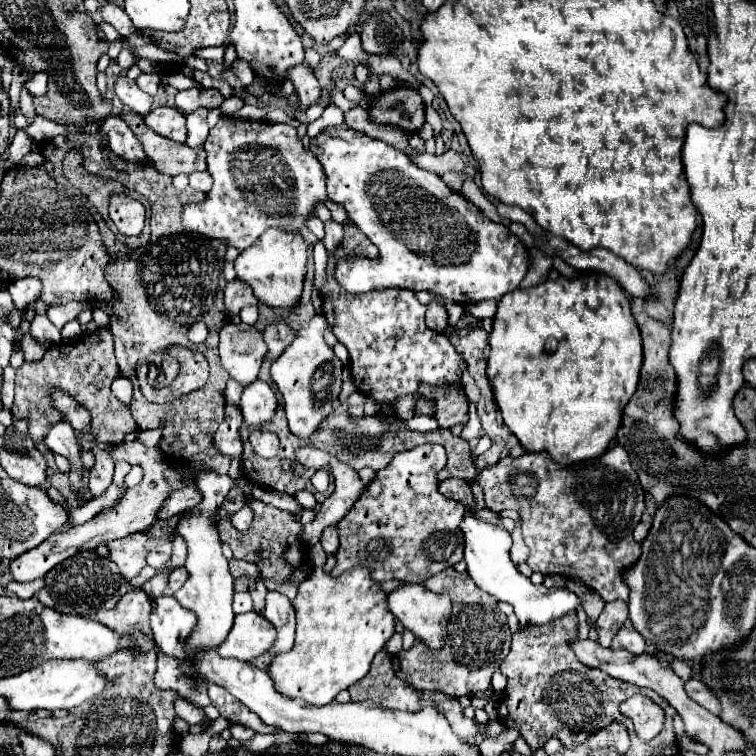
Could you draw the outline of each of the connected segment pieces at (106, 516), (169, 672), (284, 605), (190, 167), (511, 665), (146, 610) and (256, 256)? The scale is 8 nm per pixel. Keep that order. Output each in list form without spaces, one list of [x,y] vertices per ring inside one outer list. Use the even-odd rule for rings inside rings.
[[[130,442],[130,444],[120,444],[112,449],[112,457],[114,461],[124,460],[130,465],[140,466],[144,470],[144,476],[140,480],[140,484],[136,484],[134,488],[128,488],[124,498],[120,500],[120,504],[116,504],[110,510],[104,510],[100,514],[96,514],[92,520],[84,522],[84,524],[76,524],[76,526],[68,526],[64,532],[56,532],[54,536],[50,536],[50,540],[44,540],[42,544],[38,544],[38,548],[32,548],[26,554],[20,554],[18,558],[14,558],[8,566],[8,574],[12,580],[16,582],[32,582],[42,578],[48,570],[52,570],[56,564],[64,562],[66,558],[90,550],[94,552],[100,544],[106,544],[110,540],[118,540],[118,538],[126,538],[130,534],[136,534],[146,530],[150,524],[154,524],[156,520],[156,512],[162,506],[162,502],[168,498],[168,494],[172,492],[170,484],[166,482],[163,476],[164,470],[169,467],[166,456],[161,452],[158,446],[149,448],[142,442]]]
[[[158,652],[158,668],[154,674],[154,684],[160,690],[176,690],[178,696],[190,700],[196,706],[210,706],[210,698],[206,694],[206,684],[202,682],[200,686],[194,686],[184,674],[180,672],[180,662],[174,660],[174,656],[166,656],[164,652]]]
[[[268,590],[266,606],[262,614],[278,632],[276,642],[270,648],[270,656],[290,650],[294,646],[294,636],[296,636],[296,620],[294,620],[294,608],[290,600],[278,590]]]
[[[122,108],[118,116],[130,126],[134,136],[140,140],[146,156],[152,160],[154,168],[160,174],[176,176],[176,174],[192,174],[196,170],[206,170],[206,152],[204,148],[190,148],[186,144],[178,144],[174,140],[166,140],[146,128],[144,118]]]
[[[576,612],[546,626],[522,628],[512,634],[512,648],[500,664],[508,686],[498,702],[498,716],[504,724],[516,726],[534,750],[550,738],[558,738],[562,744],[584,744],[590,736],[590,724],[602,722],[598,718],[608,716],[608,712],[628,700],[628,696],[644,692],[634,684],[606,676],[602,670],[586,668],[568,646],[568,642],[576,638]]]
[[[132,590],[126,596],[122,596],[122,600],[116,604],[116,608],[112,610],[100,610],[98,612],[98,620],[108,626],[110,630],[118,632],[118,634],[126,634],[132,626],[138,626],[142,632],[150,634],[150,624],[148,624],[148,616],[150,616],[150,596],[146,596],[146,592]]]
[[[278,228],[266,230],[260,240],[256,240],[254,246],[240,252],[240,256],[234,262],[238,280],[246,280],[250,288],[254,288],[254,296],[258,296],[258,302],[268,308],[282,308],[292,310],[300,304],[302,288],[304,288],[304,276],[306,276],[306,254],[308,246],[300,234],[284,232]]]

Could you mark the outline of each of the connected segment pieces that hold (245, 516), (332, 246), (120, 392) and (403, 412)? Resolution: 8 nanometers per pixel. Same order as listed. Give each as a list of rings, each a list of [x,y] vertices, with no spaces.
[[[244,506],[242,510],[238,510],[234,516],[232,516],[232,524],[240,530],[240,532],[246,532],[250,528],[250,522],[252,522],[252,510],[248,506]]]
[[[326,222],[326,236],[324,236],[324,246],[328,252],[334,252],[342,240],[344,240],[344,226],[338,222]]]
[[[120,374],[118,378],[114,378],[114,382],[112,382],[112,392],[114,392],[114,396],[120,398],[126,406],[130,406],[130,404],[132,404],[132,398],[134,398],[134,386],[132,386],[130,376]]]
[[[404,396],[394,404],[394,410],[400,418],[412,418],[414,416],[414,396]]]

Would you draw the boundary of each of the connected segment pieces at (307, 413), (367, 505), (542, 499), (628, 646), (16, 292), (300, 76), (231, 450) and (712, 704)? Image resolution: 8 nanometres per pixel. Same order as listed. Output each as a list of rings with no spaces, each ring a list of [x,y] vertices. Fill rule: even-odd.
[[[316,314],[300,328],[296,340],[270,366],[270,378],[278,386],[286,402],[290,432],[294,432],[298,438],[310,438],[320,428],[320,424],[334,412],[330,400],[338,400],[342,388],[342,362],[324,342],[324,328],[324,318]]]
[[[422,444],[406,452],[398,452],[392,462],[376,472],[374,480],[366,486],[354,508],[338,522],[340,548],[338,560],[342,566],[362,562],[372,568],[372,578],[382,580],[404,580],[424,582],[426,578],[450,568],[464,556],[464,540],[458,524],[466,516],[466,504],[460,500],[444,498],[438,492],[436,474],[446,466],[446,450],[440,444]],[[350,534],[358,534],[362,544],[372,548],[372,558],[362,560],[356,540]],[[350,556],[350,558],[346,558]]]
[[[614,444],[600,456],[600,468],[596,464],[598,462],[588,462],[588,476],[584,472],[584,486],[580,486],[574,472],[556,464],[550,454],[526,452],[520,458],[502,458],[492,468],[482,470],[478,484],[484,490],[490,510],[500,512],[512,508],[520,514],[522,536],[530,548],[526,564],[532,572],[580,578],[606,602],[628,600],[628,588],[620,572],[640,556],[640,544],[632,538],[632,530],[644,512],[644,490],[630,464],[628,452],[620,444]]]
[[[622,626],[618,630],[618,634],[612,640],[612,648],[624,648],[624,650],[630,650],[632,654],[646,652],[646,644],[644,644],[642,636],[630,626]]]
[[[22,278],[22,280],[14,280],[8,286],[8,292],[12,294],[12,300],[16,304],[16,308],[26,308],[30,306],[38,296],[40,296],[42,284],[38,278]]]
[[[298,64],[298,66],[290,68],[288,78],[296,86],[296,92],[298,92],[300,102],[302,102],[302,110],[306,110],[310,104],[320,100],[322,88],[320,88],[320,84],[318,84],[318,80],[312,74],[312,68],[308,64]]]
[[[226,404],[226,418],[214,434],[214,444],[228,458],[240,458],[242,456],[240,424],[242,424],[240,406],[238,404]]]
[[[688,680],[686,682],[686,694],[696,700],[700,706],[704,706],[708,712],[712,712],[714,716],[720,716],[722,712],[722,704],[718,704],[718,698],[714,696],[714,692],[710,692],[710,688],[702,682],[702,680]]]

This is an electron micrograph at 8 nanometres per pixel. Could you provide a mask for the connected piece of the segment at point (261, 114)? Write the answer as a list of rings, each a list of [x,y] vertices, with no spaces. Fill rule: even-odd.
[[[245,104],[239,111],[238,115],[241,119],[247,120],[264,120],[266,118],[266,112],[255,106]]]

